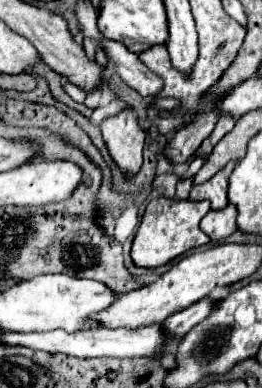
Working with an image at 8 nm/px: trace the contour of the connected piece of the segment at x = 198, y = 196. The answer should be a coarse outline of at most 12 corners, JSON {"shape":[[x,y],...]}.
{"shape":[[228,161],[210,181],[192,185],[190,199],[208,199],[212,209],[228,205],[228,177],[236,161]]}

